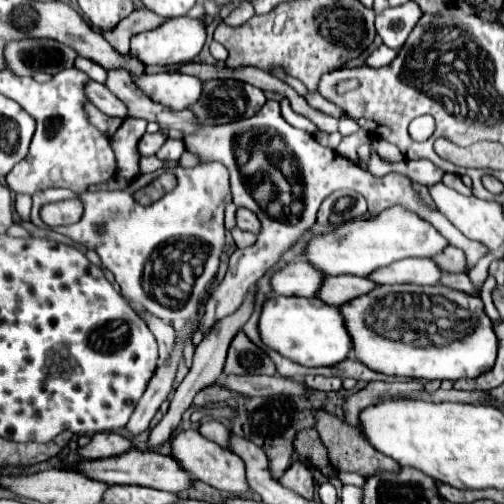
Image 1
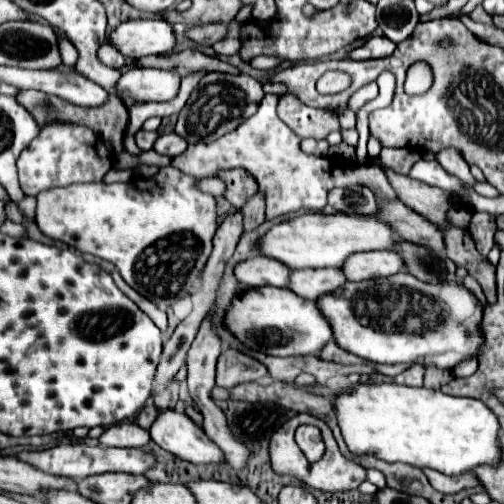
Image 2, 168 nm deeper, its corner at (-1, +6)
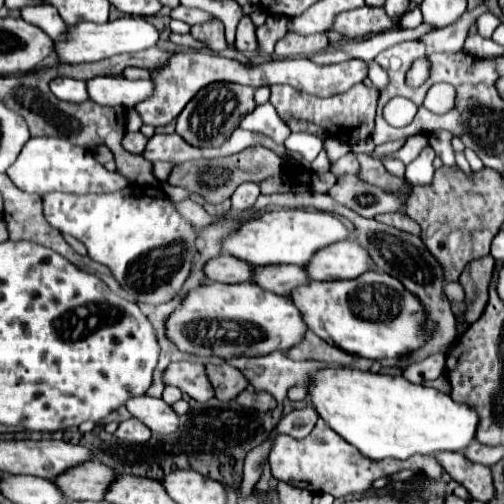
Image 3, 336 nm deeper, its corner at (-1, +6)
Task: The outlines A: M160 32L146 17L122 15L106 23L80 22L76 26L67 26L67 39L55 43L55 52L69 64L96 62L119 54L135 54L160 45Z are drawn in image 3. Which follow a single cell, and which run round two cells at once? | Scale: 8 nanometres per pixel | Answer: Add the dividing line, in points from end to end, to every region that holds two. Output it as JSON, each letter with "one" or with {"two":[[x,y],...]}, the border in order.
{"A":"one"}

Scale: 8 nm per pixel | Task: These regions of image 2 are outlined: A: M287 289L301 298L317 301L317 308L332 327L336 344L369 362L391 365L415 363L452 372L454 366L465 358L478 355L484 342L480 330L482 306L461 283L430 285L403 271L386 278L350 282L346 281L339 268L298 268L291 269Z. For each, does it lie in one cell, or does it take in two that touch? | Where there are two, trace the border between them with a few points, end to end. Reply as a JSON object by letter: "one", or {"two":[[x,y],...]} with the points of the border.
{"A":{"two":[[347,281],[332,292],[323,293],[317,300]]}}

